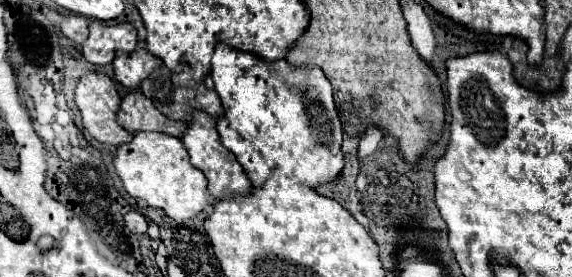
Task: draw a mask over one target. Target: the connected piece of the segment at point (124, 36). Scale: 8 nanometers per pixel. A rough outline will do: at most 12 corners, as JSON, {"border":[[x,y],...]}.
{"border":[[129,22],[89,24],[83,56],[109,64],[115,50],[133,52]]}

